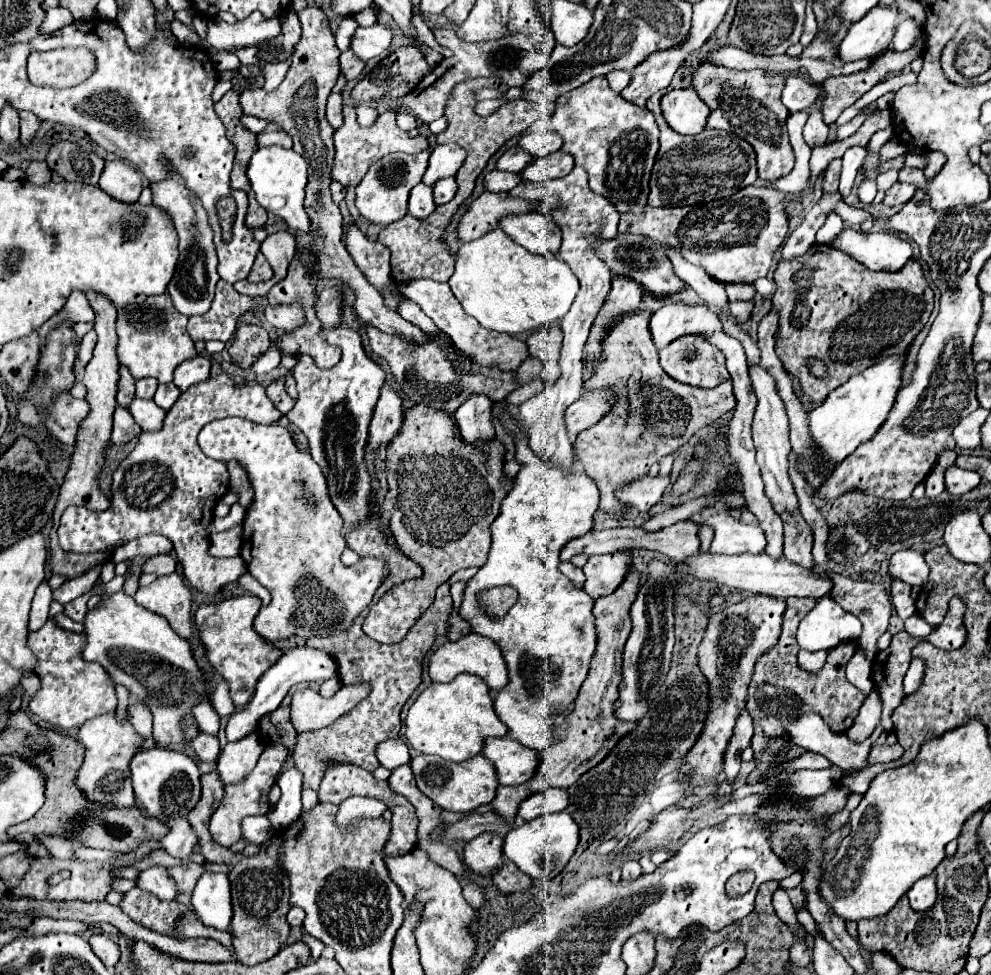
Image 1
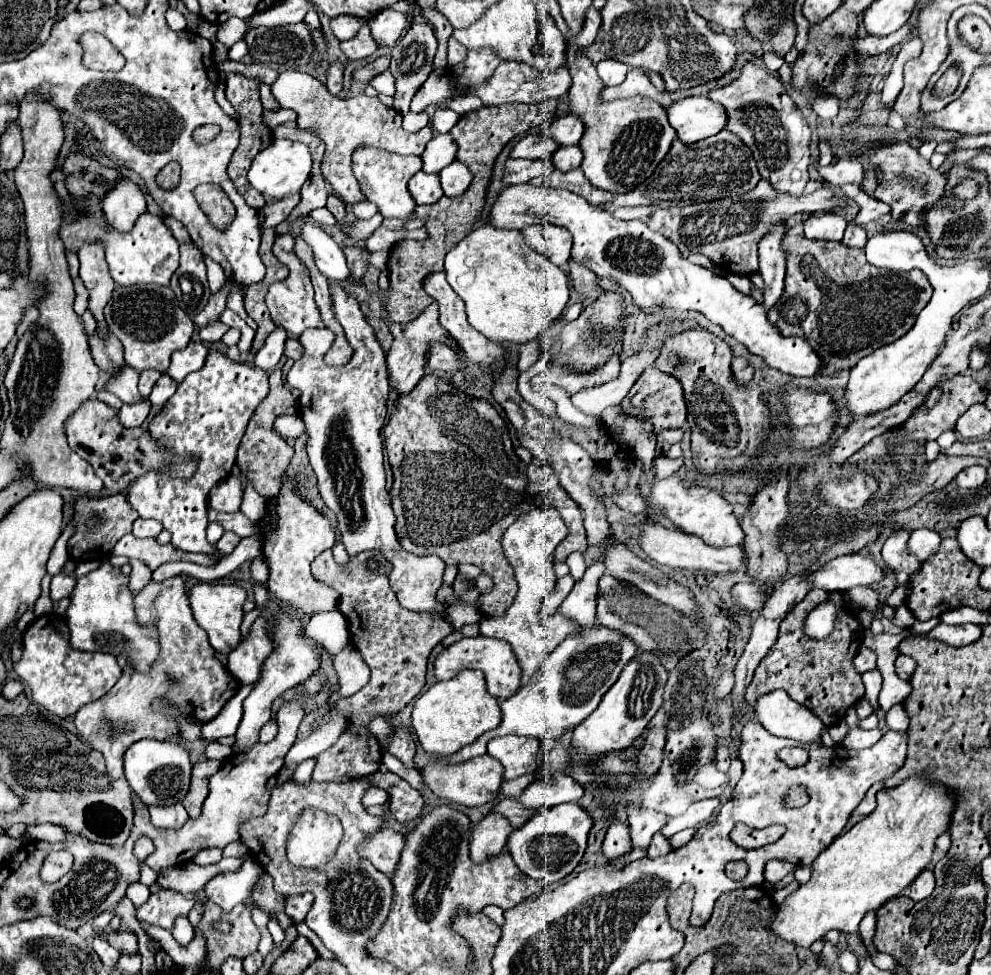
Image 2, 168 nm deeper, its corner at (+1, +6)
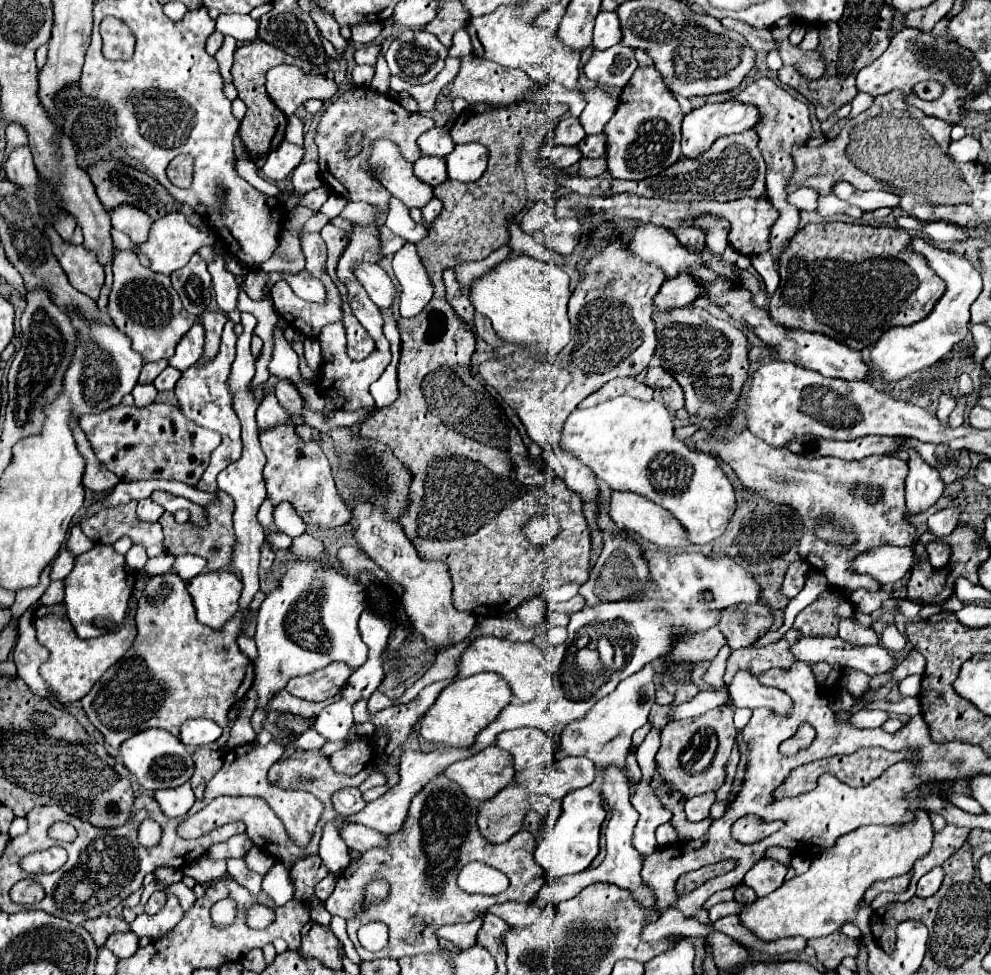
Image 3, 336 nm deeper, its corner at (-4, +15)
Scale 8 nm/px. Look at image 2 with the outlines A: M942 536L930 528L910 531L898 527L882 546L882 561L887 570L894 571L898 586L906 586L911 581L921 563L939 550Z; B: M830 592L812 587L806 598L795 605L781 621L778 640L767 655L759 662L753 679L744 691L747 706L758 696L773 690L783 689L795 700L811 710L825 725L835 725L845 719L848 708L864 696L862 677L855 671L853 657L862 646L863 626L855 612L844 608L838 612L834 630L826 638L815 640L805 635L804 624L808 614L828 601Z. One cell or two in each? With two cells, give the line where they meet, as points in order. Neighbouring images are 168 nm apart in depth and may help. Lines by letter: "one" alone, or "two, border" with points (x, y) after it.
A: two, border (911, 531), (907, 546), (922, 562)
B: one

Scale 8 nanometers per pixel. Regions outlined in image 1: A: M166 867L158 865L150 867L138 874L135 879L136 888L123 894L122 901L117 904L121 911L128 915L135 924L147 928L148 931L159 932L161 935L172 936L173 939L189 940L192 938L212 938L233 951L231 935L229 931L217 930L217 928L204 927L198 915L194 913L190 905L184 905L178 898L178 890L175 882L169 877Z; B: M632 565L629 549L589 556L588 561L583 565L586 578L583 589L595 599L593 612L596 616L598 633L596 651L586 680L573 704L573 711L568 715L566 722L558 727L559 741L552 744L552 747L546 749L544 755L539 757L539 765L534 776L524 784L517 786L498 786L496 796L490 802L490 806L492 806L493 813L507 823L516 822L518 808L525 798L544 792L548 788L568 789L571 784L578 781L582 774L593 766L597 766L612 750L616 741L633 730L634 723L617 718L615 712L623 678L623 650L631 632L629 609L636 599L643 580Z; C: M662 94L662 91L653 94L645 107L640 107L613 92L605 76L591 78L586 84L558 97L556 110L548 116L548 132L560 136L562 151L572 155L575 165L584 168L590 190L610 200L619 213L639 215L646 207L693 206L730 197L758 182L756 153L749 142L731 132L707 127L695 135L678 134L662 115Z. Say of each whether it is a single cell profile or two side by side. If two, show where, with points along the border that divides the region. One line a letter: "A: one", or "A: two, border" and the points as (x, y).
A: two, border (136, 888), (148, 891), (161, 899), (177, 898)
B: two, border (631, 566), (611, 592), (606, 595), (599, 595), (595, 599)
C: two, border (644, 107), (653, 115), (658, 128), (658, 148), (648, 181), (647, 206)

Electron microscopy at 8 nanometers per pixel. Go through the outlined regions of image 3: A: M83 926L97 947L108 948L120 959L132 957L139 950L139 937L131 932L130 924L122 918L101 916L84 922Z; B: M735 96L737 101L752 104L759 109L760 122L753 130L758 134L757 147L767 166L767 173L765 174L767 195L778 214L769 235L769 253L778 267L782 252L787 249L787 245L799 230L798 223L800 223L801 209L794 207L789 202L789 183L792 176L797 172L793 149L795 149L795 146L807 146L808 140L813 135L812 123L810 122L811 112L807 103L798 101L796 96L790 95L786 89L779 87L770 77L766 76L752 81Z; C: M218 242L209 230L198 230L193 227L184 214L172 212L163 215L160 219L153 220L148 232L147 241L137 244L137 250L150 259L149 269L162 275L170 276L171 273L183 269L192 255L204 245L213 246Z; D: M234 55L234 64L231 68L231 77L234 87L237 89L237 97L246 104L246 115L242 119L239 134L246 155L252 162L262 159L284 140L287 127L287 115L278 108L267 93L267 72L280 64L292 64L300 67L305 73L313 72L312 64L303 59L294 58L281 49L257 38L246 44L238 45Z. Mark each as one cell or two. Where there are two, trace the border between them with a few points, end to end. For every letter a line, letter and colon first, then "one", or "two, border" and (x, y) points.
A: two, border (130, 932), (113, 932), (105, 940), (104, 946)
B: one
C: one
D: one

